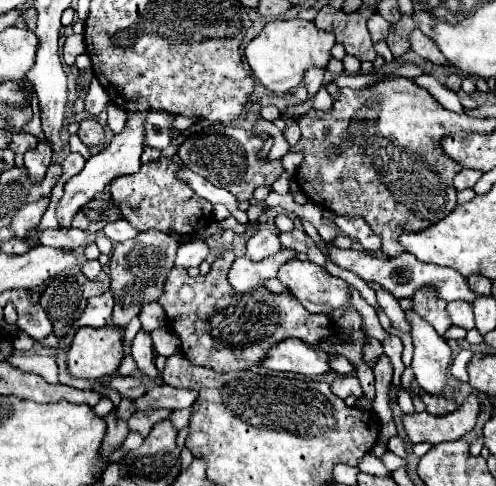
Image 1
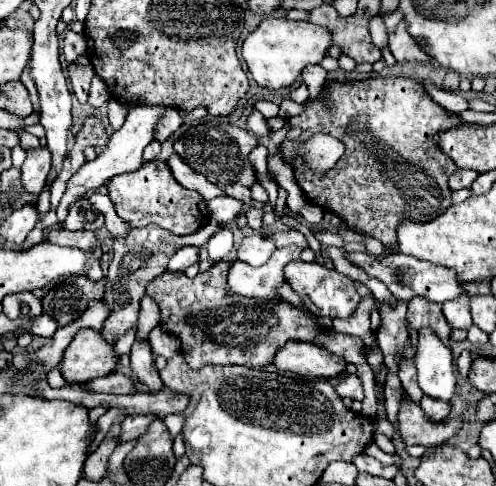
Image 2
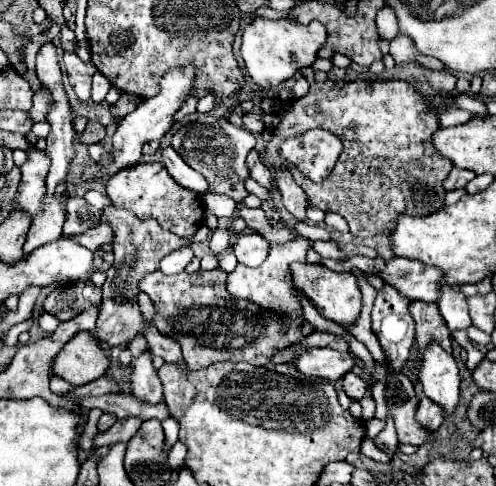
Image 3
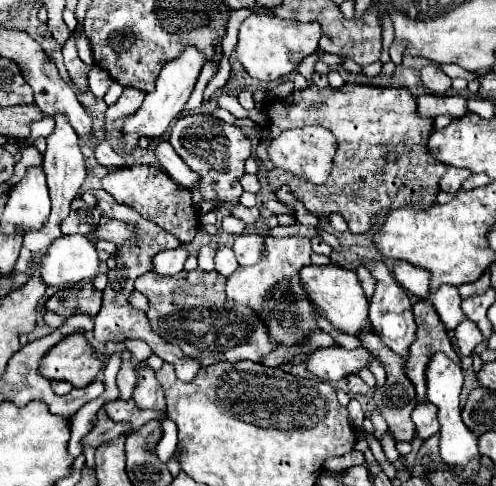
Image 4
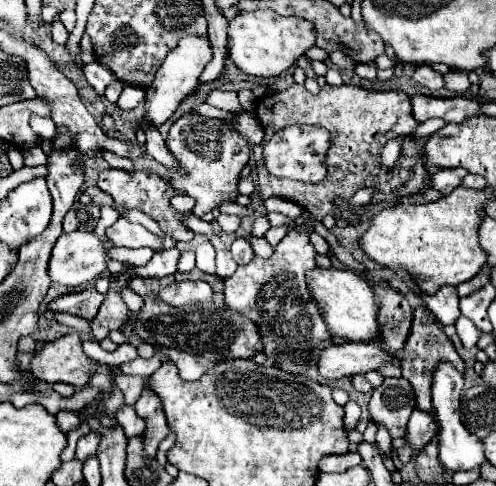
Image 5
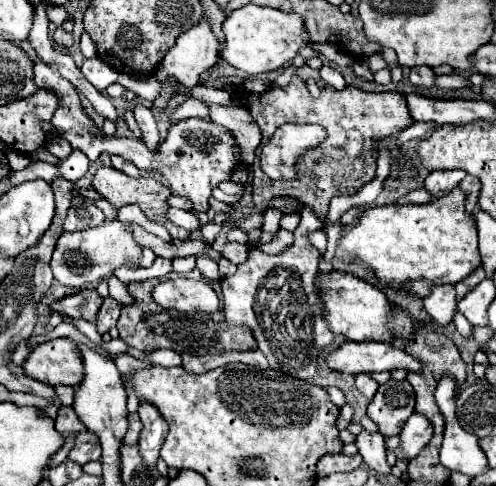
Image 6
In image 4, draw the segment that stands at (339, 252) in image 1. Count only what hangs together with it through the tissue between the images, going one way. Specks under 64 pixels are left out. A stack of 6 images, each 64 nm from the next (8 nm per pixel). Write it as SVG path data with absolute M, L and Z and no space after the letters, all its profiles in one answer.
M398 260L398 262L394 262L392 276L400 286L404 286L416 298L428 300L428 296L430 296L430 278L432 278L432 274L428 270L416 268L414 264L406 264L404 260Z

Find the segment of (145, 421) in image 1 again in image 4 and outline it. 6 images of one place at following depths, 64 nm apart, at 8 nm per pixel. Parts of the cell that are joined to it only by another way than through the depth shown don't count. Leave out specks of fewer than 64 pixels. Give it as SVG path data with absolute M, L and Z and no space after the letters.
M102 408L100 412L98 412L98 422L96 422L96 428L92 428L92 432L88 432L86 436L84 436L84 440L82 440L82 444L86 446L92 446L92 448L98 448L98 446L102 446L102 444L106 444L106 442L110 442L110 440L114 440L114 438L118 438L118 436L128 436L130 434L130 430L132 428L128 428L128 424L126 422L114 422L114 420L110 420L108 416L106 416L106 410Z

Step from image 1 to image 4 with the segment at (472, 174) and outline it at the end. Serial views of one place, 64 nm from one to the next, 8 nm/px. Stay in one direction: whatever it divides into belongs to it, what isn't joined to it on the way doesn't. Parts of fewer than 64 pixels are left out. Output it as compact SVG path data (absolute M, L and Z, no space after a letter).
M450 166L448 172L440 178L440 190L444 190L444 192L458 192L462 182L466 178L470 178L470 176L472 176L470 170L462 170L462 168L452 168Z

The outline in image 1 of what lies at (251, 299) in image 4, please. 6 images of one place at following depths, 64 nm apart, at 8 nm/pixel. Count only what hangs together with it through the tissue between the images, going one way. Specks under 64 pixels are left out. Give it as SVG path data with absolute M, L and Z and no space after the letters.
M282 250L260 262L252 262L252 260L248 260L248 256L240 256L232 264L228 280L236 292L254 292L254 290L262 288L260 280L276 278L278 268L292 258L296 258L294 250Z

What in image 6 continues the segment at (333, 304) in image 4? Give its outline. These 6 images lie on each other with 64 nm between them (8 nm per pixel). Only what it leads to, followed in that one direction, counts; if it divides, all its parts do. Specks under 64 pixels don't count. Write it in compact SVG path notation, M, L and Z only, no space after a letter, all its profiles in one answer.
M338 270L328 274L318 272L316 286L324 304L324 318L328 320L328 326L334 334L342 334L346 336L346 340L354 342L390 342L392 338L408 340L412 336L414 320L410 318L410 312L392 312L392 304L388 304L390 300L386 298L386 294L380 288L360 280L358 276Z

